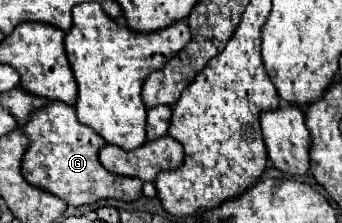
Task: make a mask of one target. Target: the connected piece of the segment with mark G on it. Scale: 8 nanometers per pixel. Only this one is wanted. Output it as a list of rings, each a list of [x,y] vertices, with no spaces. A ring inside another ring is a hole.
[[[50,101],[46,107],[32,111],[22,133],[28,137],[30,145],[22,157],[22,175],[30,185],[46,189],[48,193],[64,199],[68,205],[86,205],[98,199],[122,199],[136,201],[142,191],[142,181],[114,175],[106,171],[98,161],[98,149],[106,141],[90,127],[78,123],[72,105],[62,101]]]

